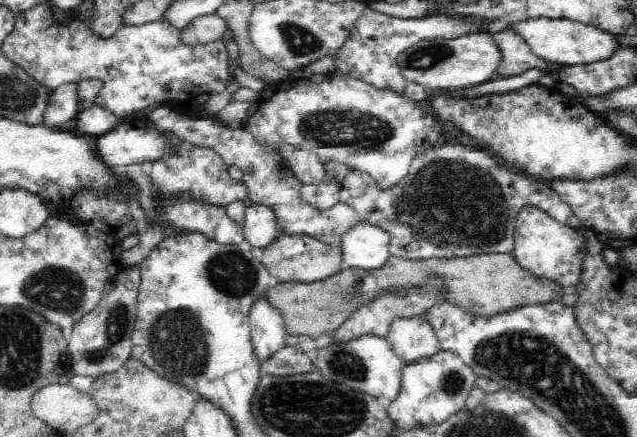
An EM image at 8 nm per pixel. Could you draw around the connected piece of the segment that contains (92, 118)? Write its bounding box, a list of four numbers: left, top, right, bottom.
[74,102,118,138]

